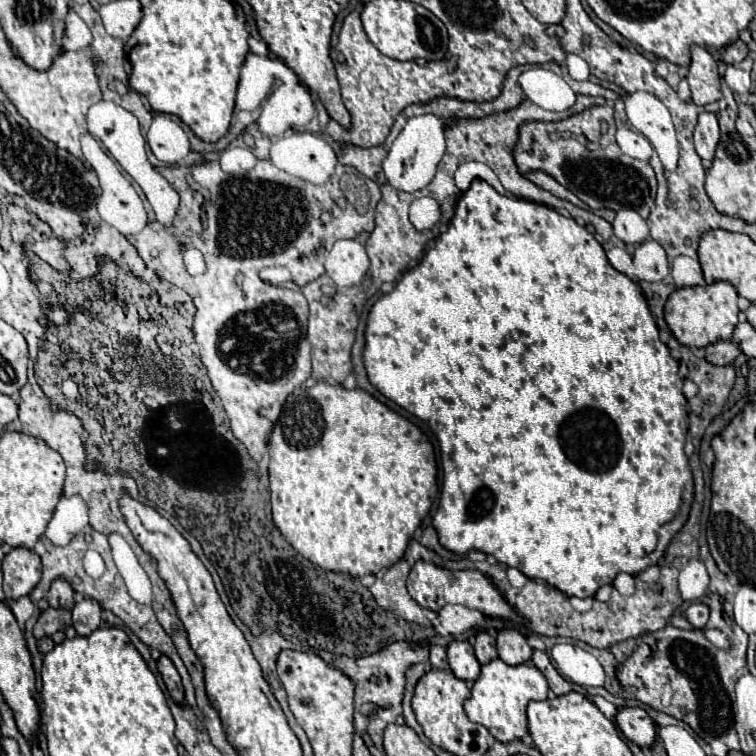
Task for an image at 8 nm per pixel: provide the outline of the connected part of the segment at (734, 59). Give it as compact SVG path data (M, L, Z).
M736 39L734 43L730 43L730 45L722 51L722 61L734 65L734 63L740 63L746 55L748 55L748 47L746 47L740 39Z

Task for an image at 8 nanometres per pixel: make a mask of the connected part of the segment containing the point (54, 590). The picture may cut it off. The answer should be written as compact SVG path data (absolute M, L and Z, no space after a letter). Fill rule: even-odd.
M56 579L52 583L50 593L48 593L48 605L56 607L56 609L58 607L66 607L66 609L74 607L74 591L64 579Z

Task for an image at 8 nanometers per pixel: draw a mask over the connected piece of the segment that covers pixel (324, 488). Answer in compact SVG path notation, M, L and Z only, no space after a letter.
M318 381L310 389L296 389L274 423L268 453L274 525L304 559L350 577L376 575L402 559L438 493L436 457L428 437L362 389L348 391L328 381Z

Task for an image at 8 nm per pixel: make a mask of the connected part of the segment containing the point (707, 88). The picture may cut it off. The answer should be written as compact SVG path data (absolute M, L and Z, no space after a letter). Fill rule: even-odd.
M692 47L692 63L688 67L686 81L690 85L692 101L696 105L708 105L720 99L718 63L704 47Z

